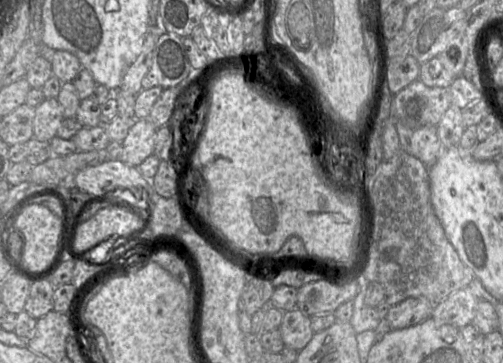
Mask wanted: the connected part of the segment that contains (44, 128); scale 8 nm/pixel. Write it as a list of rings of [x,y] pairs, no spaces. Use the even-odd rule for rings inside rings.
[[[45,99],[35,108],[33,138],[50,141],[56,136],[63,119],[63,110],[57,99]]]

